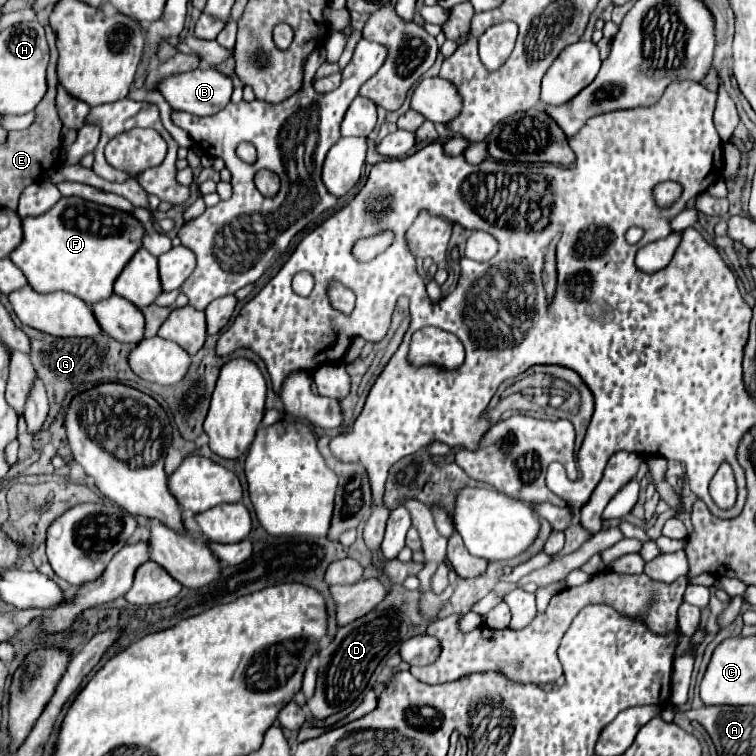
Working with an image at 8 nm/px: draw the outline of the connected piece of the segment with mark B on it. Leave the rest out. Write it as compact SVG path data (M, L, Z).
M209 67L209 69L193 69L193 71L187 71L187 73L163 77L157 83L157 91L165 97L165 101L175 111L187 111L187 113L193 113L193 115L213 115L213 113L221 111L231 101L233 83L227 75Z

